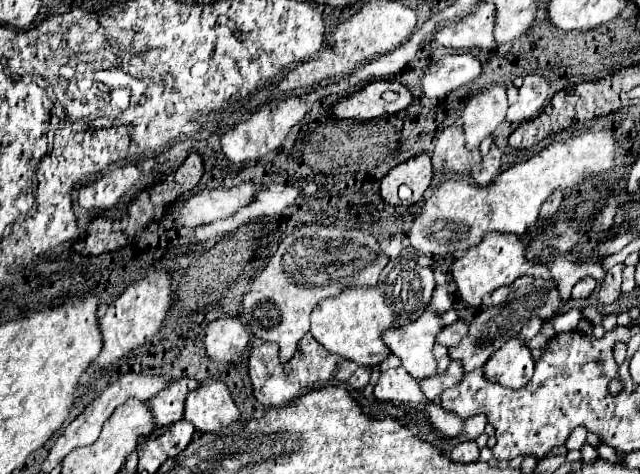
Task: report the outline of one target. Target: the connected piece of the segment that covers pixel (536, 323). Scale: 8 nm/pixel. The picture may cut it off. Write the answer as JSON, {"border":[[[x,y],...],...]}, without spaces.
{"border":[[[531,318],[531,320],[521,328],[521,336],[527,338],[527,340],[531,340],[531,338],[535,338],[535,336],[539,334],[541,326],[543,326],[543,320],[539,320],[539,318]]]}

